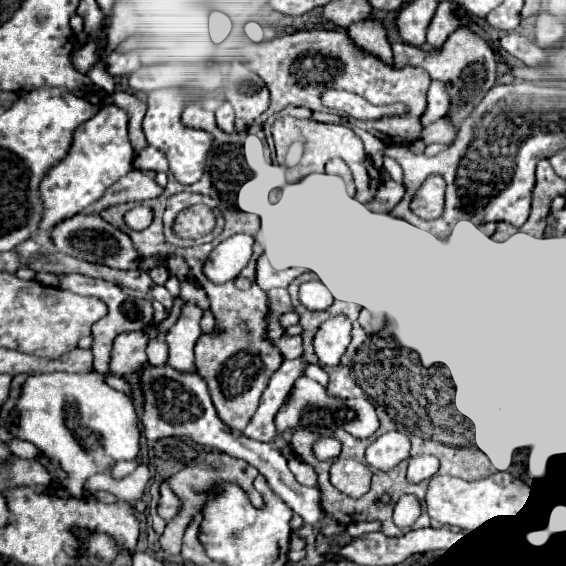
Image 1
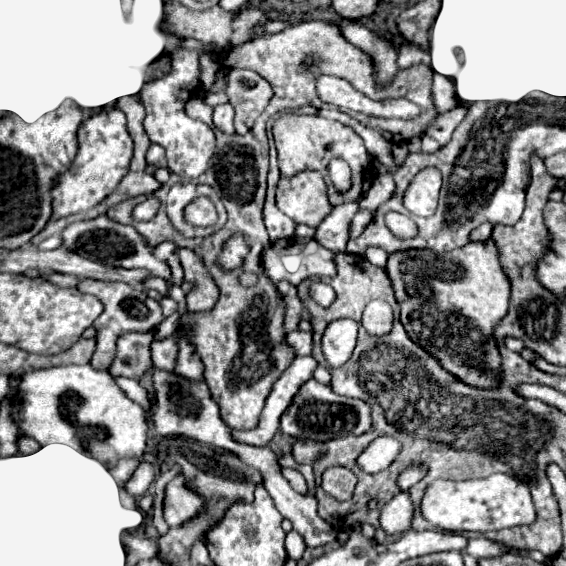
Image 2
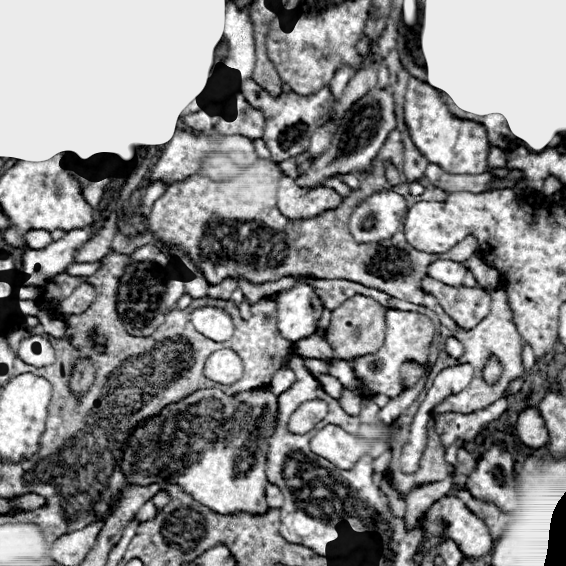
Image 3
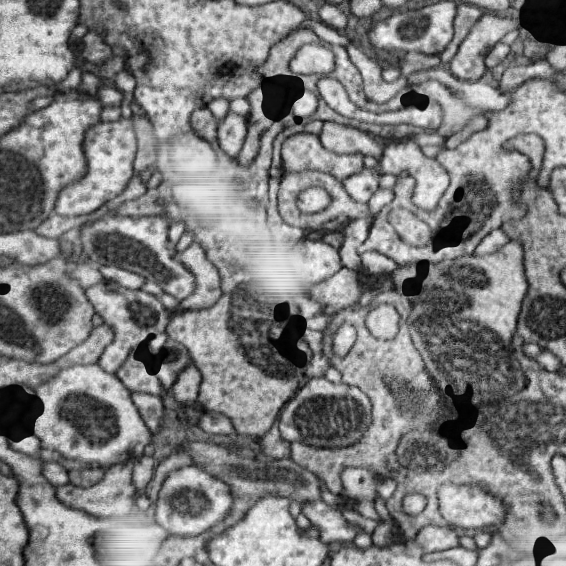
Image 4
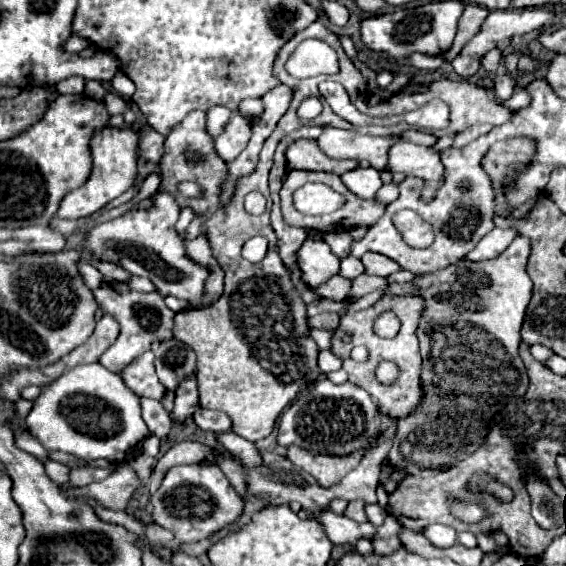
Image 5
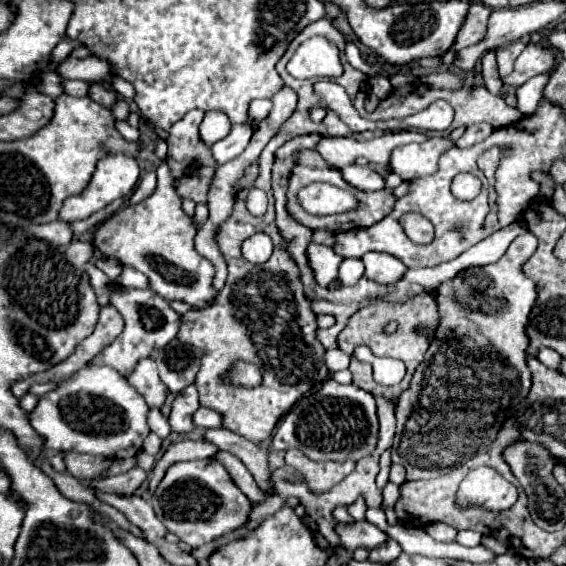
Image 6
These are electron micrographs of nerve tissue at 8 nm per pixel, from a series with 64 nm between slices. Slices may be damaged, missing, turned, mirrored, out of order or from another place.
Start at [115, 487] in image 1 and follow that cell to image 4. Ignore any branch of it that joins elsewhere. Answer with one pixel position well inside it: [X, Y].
[144, 465]

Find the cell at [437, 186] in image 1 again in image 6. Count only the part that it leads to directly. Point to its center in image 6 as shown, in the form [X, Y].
[412, 162]

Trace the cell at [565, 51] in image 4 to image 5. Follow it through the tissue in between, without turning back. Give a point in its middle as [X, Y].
[561, 74]

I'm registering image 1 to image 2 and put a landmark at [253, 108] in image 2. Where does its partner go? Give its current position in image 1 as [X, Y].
[255, 113]

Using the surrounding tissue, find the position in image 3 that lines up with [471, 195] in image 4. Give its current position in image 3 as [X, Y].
[321, 487]

